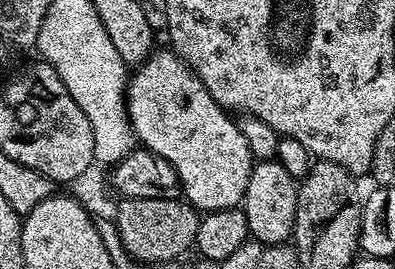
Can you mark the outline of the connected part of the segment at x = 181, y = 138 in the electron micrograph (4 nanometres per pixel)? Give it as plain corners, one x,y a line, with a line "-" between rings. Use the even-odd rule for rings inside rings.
172,49
164,50
154,50
152,55
136,64
134,71
137,72
134,75
132,72
127,79
125,108
129,111
129,123
133,127
136,142
144,150
163,157
163,161
173,166
181,183
181,195
198,212
241,207
255,162
251,149
237,128
234,116
213,100
203,81
199,81
199,77

